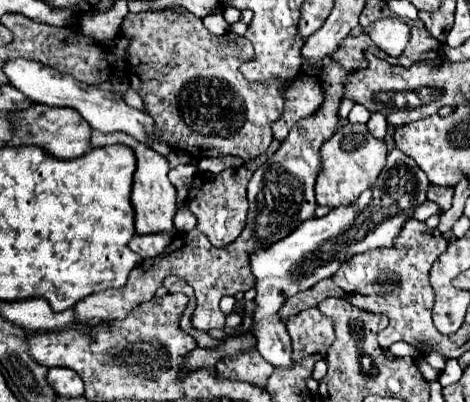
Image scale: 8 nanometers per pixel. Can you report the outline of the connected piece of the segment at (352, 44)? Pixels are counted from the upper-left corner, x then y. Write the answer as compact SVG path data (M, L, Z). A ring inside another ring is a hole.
M346 37L338 51L332 55L334 61L340 61L342 65L348 65L348 69L364 69L368 63L362 57L364 49L370 49L372 41L362 41L362 39L354 39L354 37Z

